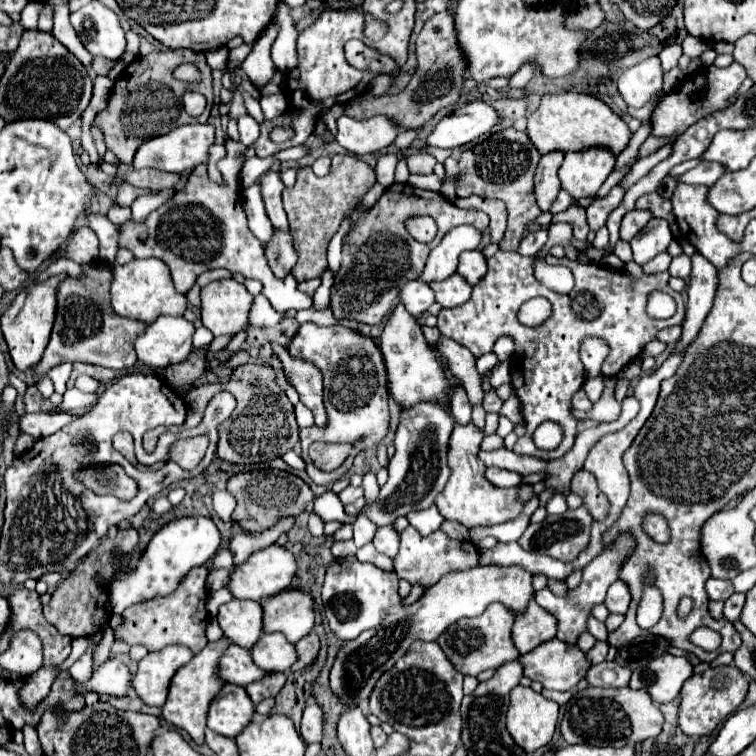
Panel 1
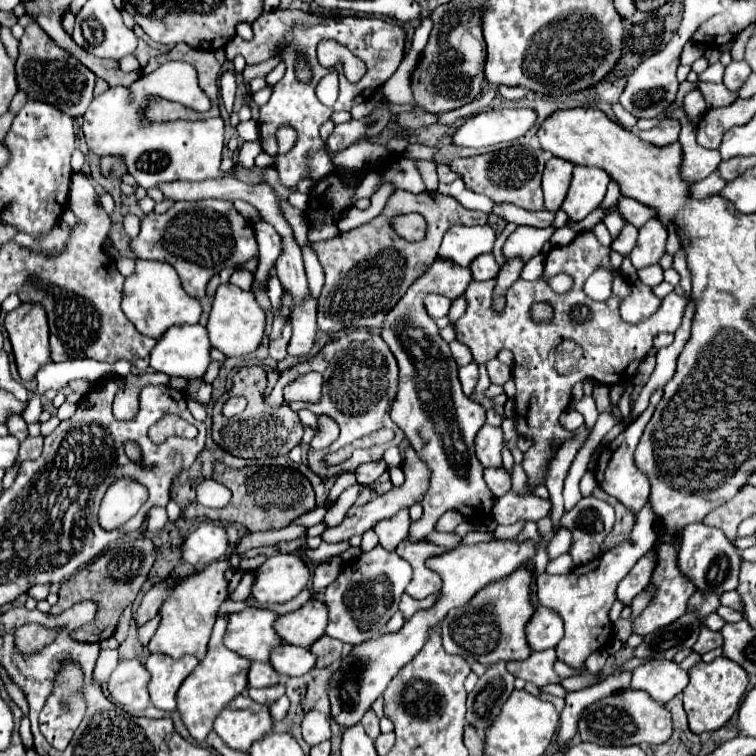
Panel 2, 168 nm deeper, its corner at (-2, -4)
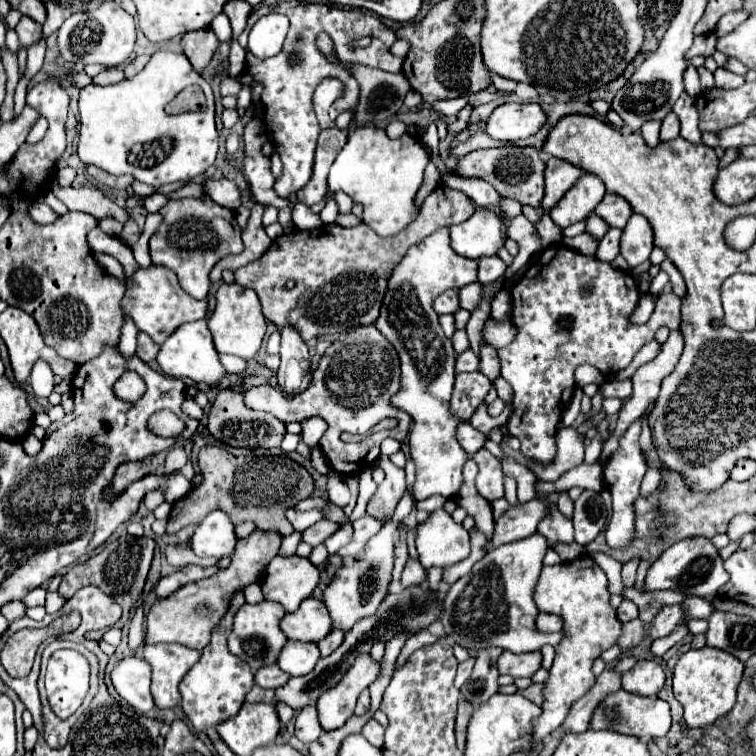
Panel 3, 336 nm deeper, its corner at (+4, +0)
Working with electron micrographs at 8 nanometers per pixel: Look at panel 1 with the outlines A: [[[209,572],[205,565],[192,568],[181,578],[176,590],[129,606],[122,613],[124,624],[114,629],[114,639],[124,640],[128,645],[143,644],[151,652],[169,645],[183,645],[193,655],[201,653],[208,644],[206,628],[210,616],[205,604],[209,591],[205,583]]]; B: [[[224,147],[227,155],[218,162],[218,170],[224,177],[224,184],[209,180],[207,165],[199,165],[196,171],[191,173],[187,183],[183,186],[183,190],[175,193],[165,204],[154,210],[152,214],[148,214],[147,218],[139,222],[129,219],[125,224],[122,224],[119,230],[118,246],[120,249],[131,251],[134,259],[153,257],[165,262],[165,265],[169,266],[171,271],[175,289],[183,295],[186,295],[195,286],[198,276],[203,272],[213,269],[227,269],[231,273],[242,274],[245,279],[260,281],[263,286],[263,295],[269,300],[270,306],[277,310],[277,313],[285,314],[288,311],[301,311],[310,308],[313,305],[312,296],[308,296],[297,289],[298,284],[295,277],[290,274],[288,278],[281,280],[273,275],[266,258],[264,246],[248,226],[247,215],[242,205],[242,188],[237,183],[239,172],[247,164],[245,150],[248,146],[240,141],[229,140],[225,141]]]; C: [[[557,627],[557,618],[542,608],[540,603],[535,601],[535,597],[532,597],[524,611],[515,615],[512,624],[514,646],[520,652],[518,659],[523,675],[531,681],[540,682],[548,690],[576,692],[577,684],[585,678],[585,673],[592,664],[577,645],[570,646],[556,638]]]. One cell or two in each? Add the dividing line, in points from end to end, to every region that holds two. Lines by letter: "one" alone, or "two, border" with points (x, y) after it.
A: one
B: one
C: two, border (555, 637), (546, 639), (520, 655)

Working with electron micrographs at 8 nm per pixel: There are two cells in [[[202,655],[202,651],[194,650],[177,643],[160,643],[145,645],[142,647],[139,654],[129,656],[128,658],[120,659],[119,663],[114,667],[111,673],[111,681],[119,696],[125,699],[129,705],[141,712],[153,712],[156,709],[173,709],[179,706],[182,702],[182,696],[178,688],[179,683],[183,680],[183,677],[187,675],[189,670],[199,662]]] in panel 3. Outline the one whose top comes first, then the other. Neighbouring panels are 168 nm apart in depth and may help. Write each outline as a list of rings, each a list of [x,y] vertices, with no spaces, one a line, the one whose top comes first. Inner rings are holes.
[[[177,643],[145,645],[140,654],[152,668],[150,691],[156,709],[173,709],[182,702],[178,688],[183,677],[199,662],[202,651]]]
[[[142,655],[120,659],[111,673],[111,681],[119,696],[141,712],[153,712],[155,702],[150,691],[152,668]]]

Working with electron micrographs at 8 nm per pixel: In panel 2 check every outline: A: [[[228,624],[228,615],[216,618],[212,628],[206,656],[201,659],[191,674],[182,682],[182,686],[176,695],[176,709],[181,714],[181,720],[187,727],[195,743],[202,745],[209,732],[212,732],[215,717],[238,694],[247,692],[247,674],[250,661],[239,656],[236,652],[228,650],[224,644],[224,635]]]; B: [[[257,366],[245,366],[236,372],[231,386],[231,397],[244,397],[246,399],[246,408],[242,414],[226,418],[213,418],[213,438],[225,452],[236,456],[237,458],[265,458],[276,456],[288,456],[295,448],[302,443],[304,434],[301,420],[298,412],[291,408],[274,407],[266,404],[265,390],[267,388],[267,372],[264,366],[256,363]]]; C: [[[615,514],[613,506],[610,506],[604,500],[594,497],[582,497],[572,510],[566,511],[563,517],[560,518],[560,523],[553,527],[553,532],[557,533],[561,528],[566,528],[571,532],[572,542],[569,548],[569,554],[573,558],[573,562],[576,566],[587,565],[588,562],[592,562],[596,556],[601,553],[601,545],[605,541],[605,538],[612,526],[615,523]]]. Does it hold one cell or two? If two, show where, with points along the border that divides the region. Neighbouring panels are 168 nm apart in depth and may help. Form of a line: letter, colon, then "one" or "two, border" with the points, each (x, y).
A: one
B: one
C: one

